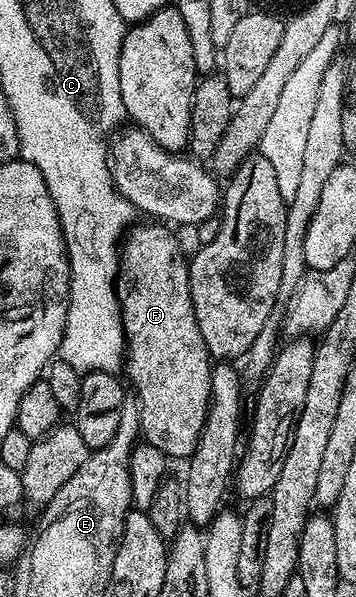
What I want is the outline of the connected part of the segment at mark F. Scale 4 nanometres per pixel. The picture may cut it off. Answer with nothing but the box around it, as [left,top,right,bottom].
[117,220,212,460]

